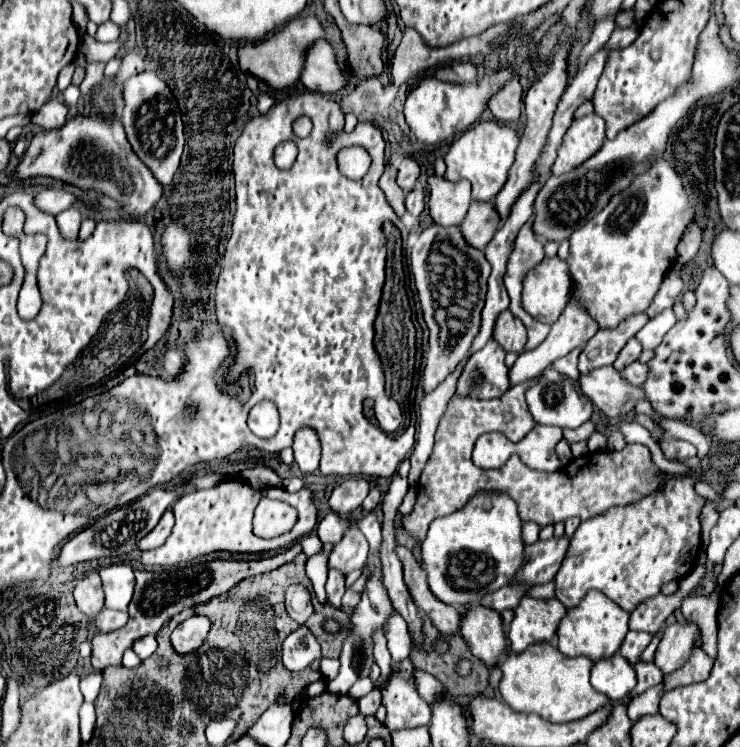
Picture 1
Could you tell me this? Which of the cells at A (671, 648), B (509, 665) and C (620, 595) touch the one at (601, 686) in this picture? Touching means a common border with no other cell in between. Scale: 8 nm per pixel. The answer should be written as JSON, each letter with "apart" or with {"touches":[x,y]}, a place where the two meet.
{"A":"apart","B":{"touches":[594,687]},"C":"apart"}

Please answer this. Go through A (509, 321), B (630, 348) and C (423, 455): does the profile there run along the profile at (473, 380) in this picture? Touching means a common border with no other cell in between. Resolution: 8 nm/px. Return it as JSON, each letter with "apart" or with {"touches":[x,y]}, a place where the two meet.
{"A":{"touches":[499,344]},"B":"apart","C":{"touches":[458,378]}}

